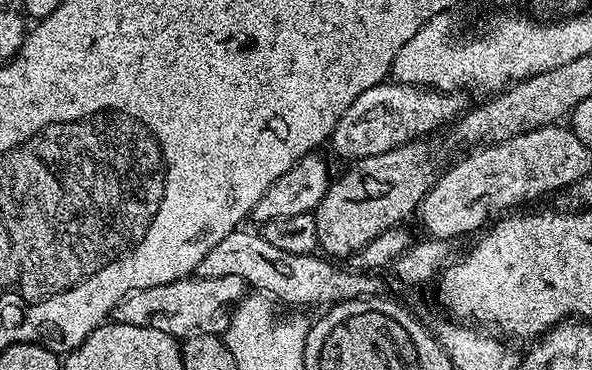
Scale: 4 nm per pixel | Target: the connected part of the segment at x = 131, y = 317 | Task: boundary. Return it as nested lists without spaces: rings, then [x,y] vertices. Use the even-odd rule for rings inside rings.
[[[225,274],[225,278],[201,278],[190,275],[181,280],[165,282],[165,286],[145,286],[145,290],[129,290],[121,302],[111,311],[110,319],[125,326],[145,326],[149,330],[161,330],[176,338],[186,338],[198,332],[218,336],[231,325],[231,314],[243,299],[249,286],[237,274]]]

